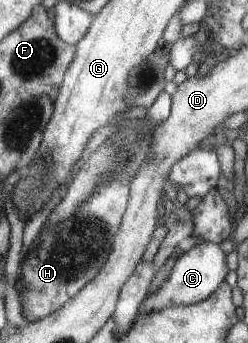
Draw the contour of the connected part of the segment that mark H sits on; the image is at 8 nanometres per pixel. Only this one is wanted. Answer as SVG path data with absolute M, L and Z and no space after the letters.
M102 180L96 185L89 198L80 204L72 213L57 223L55 228L48 228L42 235L38 234L25 253L23 264L20 268L19 280L21 292L18 299L21 305L22 317L27 322L40 320L49 313L56 312L62 304L72 299L80 289L84 288L105 265L111 252L113 241L119 232L121 217L128 207L129 183L118 180Z

